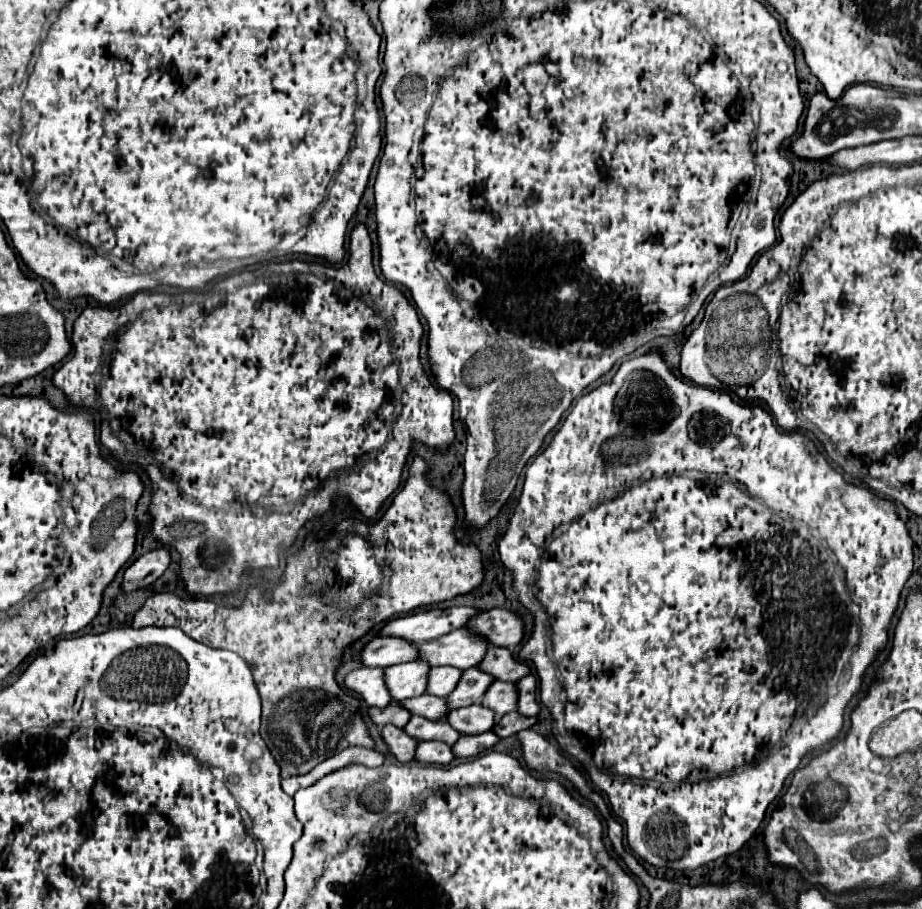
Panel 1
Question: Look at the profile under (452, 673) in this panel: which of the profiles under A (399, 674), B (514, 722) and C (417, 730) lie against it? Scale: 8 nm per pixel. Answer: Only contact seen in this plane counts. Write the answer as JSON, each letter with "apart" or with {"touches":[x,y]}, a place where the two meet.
{"A":{"touches":[426,680]},"B":"apart","C":"apart"}

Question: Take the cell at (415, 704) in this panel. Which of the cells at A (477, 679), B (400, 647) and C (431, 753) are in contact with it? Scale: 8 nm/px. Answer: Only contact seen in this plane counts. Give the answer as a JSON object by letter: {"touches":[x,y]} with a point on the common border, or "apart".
{"A":{"touches":[447,704]},"B":"apart","C":"apart"}

